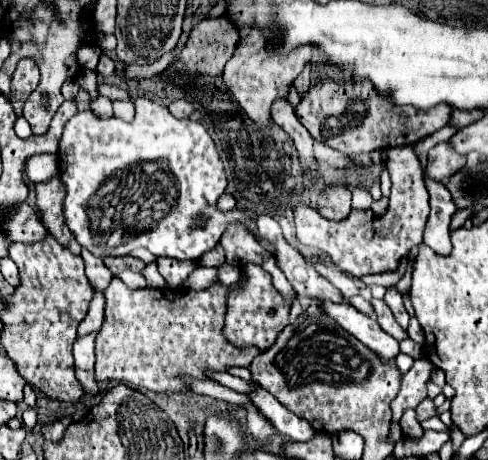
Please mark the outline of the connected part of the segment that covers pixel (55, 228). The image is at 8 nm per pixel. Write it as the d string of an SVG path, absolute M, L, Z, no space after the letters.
M52 177L50 181L36 183L36 207L40 211L42 223L50 231L50 235L56 237L58 243L62 243L72 253L80 255L80 245L74 241L74 235L70 233L64 217L62 217L62 181L60 177Z

